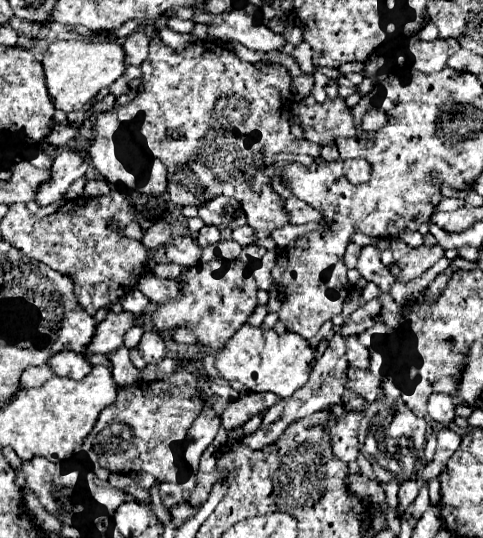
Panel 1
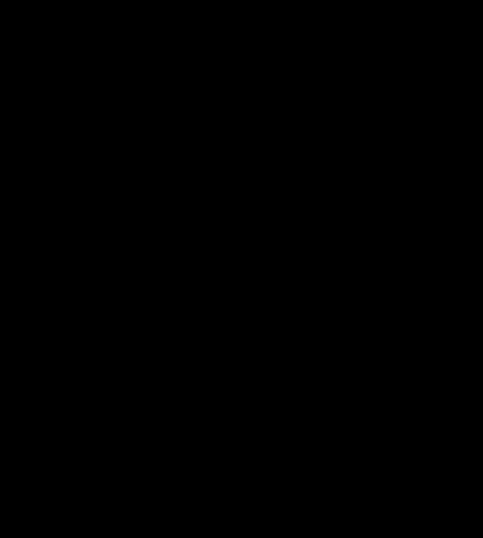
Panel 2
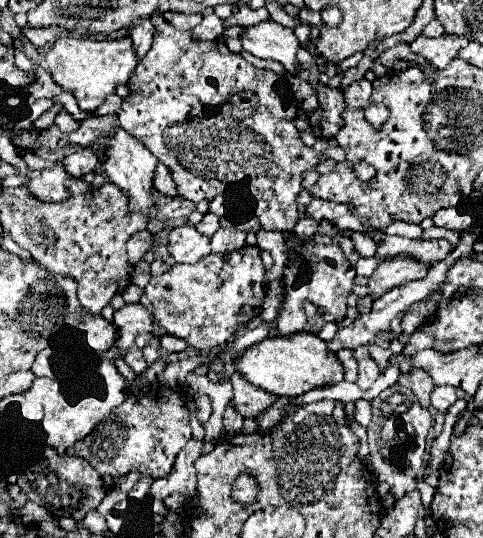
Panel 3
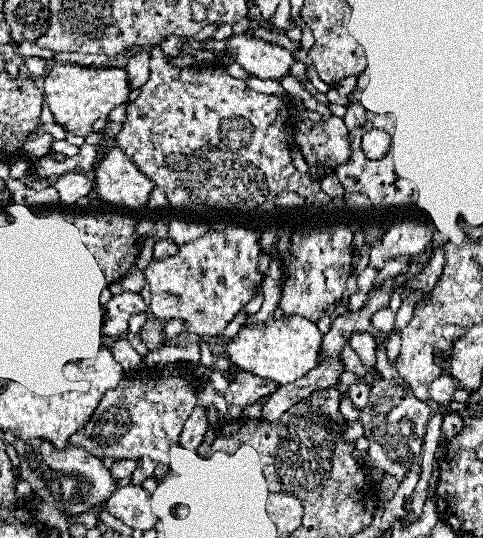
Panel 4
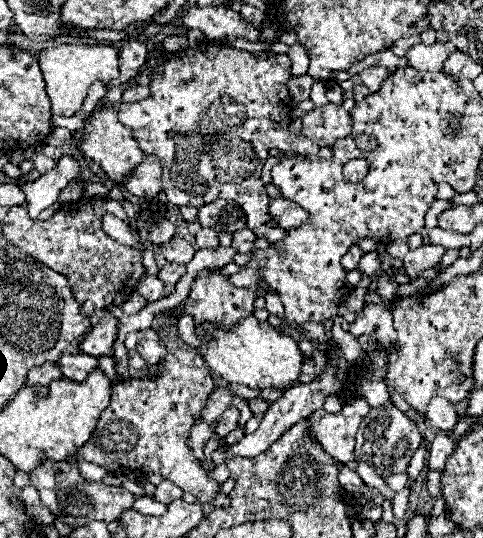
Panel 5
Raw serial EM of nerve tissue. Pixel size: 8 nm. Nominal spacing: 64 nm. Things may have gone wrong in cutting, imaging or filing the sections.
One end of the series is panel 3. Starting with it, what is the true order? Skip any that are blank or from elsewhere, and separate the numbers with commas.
3, 4, 1, 5

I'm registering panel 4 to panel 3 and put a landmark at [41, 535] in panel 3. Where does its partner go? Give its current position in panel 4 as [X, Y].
[41, 527]

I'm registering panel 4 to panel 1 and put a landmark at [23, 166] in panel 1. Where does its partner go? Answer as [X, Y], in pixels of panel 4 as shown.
[22, 187]

